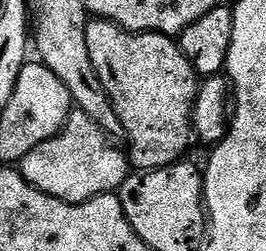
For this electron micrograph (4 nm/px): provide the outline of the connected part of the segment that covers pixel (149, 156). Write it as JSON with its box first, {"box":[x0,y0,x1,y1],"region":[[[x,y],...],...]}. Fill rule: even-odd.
{"box":[86,18,198,173],"region":[[[92,18],[86,26],[86,50],[90,50],[90,62],[94,62],[94,70],[108,91],[110,102],[124,127],[123,139],[128,140],[126,155],[131,167],[145,173],[183,161],[188,143],[194,140],[192,107],[196,100],[198,77],[186,54],[182,54],[179,43],[173,37],[157,32],[127,32],[114,22]]]}

